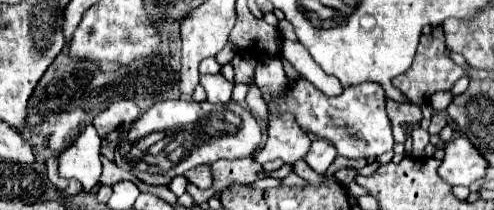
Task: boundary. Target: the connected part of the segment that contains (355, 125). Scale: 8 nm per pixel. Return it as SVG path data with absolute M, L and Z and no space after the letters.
M300 78L288 86L286 98L280 102L280 112L290 110L306 132L312 132L332 142L340 156L374 160L380 154L392 150L394 146L390 120L384 104L384 90L376 82L362 82L356 86L348 86L340 96L326 96L316 90L306 78Z

